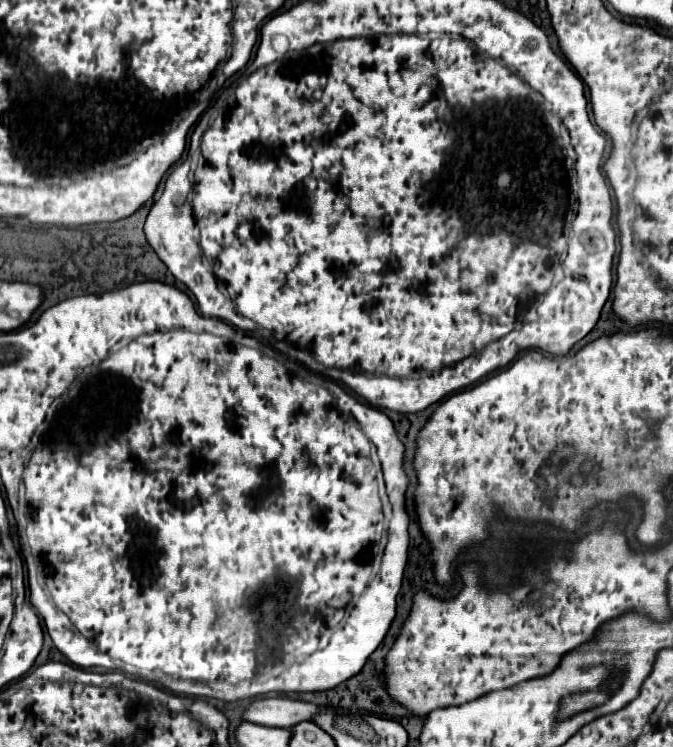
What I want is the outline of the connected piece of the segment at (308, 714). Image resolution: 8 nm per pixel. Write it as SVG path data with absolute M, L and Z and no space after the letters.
M257 698L245 708L243 720L261 726L291 728L297 722L311 720L317 708L315 704L291 698Z

